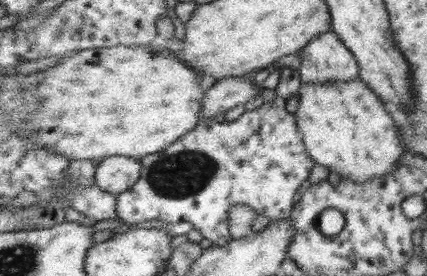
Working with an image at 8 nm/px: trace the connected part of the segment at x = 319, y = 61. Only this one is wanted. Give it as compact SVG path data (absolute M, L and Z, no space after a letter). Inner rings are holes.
M334 30L314 38L298 53L302 58L300 74L304 85L332 85L360 77L361 68L355 54Z

